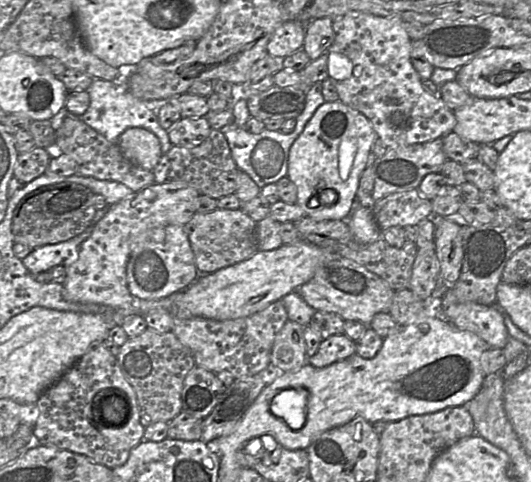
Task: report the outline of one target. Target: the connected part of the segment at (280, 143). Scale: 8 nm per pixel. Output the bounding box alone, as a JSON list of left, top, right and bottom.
[225,82,326,188]

